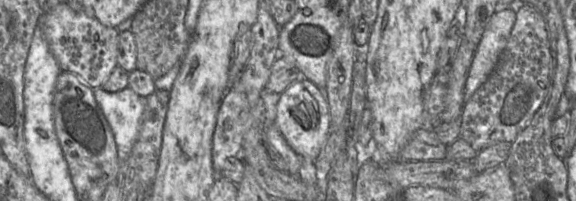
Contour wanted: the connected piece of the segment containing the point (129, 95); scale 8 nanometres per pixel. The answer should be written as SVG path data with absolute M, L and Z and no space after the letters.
M129 87L118 92L93 89L94 98L114 136L120 165L127 160L139 132L145 98Z

